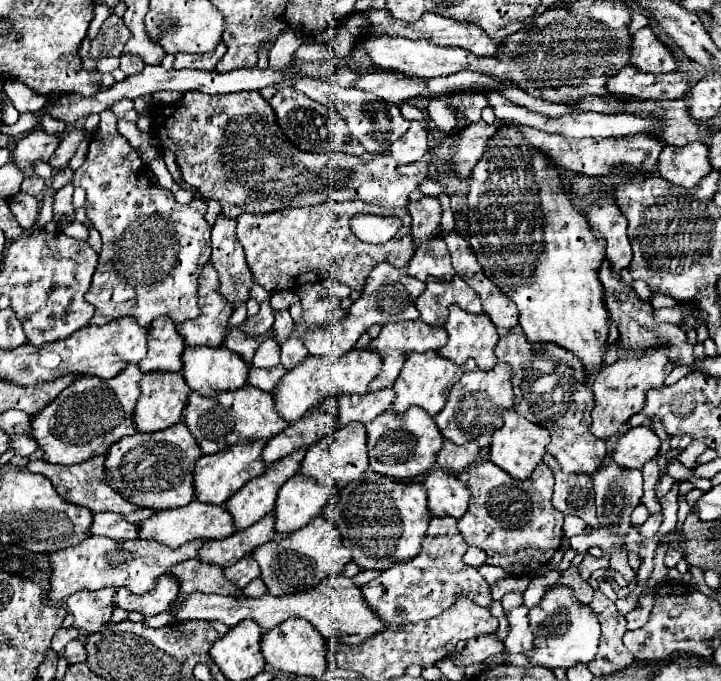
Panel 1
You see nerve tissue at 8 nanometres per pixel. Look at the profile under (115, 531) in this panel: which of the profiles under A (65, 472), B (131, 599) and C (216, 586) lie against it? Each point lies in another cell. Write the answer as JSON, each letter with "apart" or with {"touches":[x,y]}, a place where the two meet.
{"A":{"touches":[110,511]},"B":"apart","C":"apart"}

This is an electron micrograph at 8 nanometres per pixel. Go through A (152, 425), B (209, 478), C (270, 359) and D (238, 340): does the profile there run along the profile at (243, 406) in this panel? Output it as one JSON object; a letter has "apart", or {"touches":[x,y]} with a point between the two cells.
{"A":{"touches":[185,405]},"B":{"touches":[235,443]},"C":"apart","D":"apart"}

